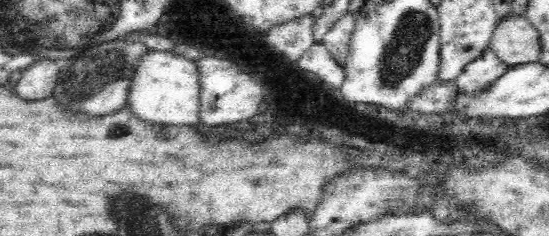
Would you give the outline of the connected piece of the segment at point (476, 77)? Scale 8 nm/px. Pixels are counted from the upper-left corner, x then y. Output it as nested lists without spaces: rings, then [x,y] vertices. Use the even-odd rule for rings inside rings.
[[[487,49],[477,60],[465,66],[455,82],[460,94],[469,98],[477,97],[479,94],[487,93],[509,67],[501,62],[501,59],[491,49]]]

